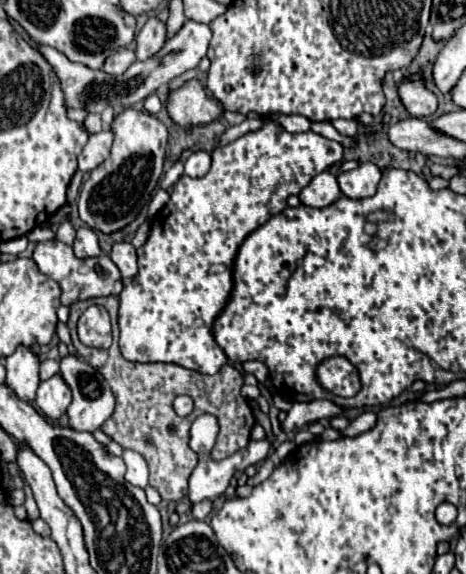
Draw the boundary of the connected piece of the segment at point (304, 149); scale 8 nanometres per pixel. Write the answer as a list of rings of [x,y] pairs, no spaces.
[[[265,121],[261,125],[261,129],[257,131],[251,131],[243,137],[239,137],[237,141],[225,145],[225,147],[219,147],[213,151],[213,167],[209,169],[207,175],[199,177],[199,179],[191,179],[187,175],[183,175],[175,187],[173,187],[173,195],[169,197],[167,205],[157,213],[157,217],[153,219],[153,225],[151,225],[151,231],[149,231],[149,239],[143,247],[137,249],[137,261],[139,261],[139,273],[129,279],[119,295],[119,349],[121,349],[121,355],[127,359],[127,361],[135,361],[135,363],[175,363],[175,365],[181,365],[181,367],[187,367],[187,369],[193,369],[193,371],[199,371],[199,373],[207,373],[207,375],[215,375],[225,363],[227,363],[227,355],[223,353],[223,349],[217,345],[215,337],[213,337],[213,323],[215,319],[223,313],[229,297],[231,297],[231,291],[233,291],[233,265],[235,265],[235,257],[237,257],[237,251],[241,247],[241,243],[255,231],[259,229],[261,225],[265,225],[275,213],[281,213],[285,207],[287,207],[287,199],[291,195],[299,195],[301,189],[305,189],[311,179],[323,171],[327,171],[331,165],[335,163],[341,163],[343,161],[343,145],[337,143],[337,141],[331,141],[331,139],[325,139],[313,131],[305,131],[305,133],[287,133],[279,123],[275,121]]]

